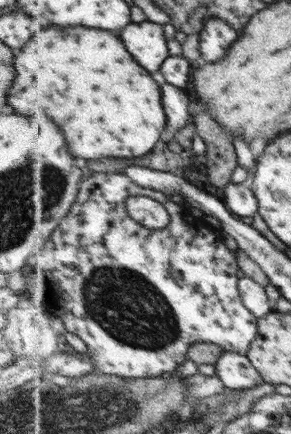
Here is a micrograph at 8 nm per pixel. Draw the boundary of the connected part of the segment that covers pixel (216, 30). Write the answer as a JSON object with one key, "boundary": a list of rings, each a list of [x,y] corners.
{"boundary":[[[209,18],[205,22],[205,28],[201,30],[200,51],[203,58],[208,62],[219,62],[227,56],[229,48],[240,36],[240,32],[231,28],[221,18]]]}

